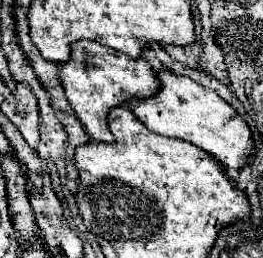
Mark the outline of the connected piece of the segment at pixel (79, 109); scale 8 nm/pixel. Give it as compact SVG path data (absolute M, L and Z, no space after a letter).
M93 41L73 43L71 61L59 63L59 67L61 67L61 81L65 87L65 95L77 119L83 123L83 127L87 127L87 133L93 141L103 141L103 143L115 141L107 125L107 115L113 107L125 105L131 99L149 99L157 95L161 89L157 71L151 67L151 63L145 57L133 61L125 53Z

